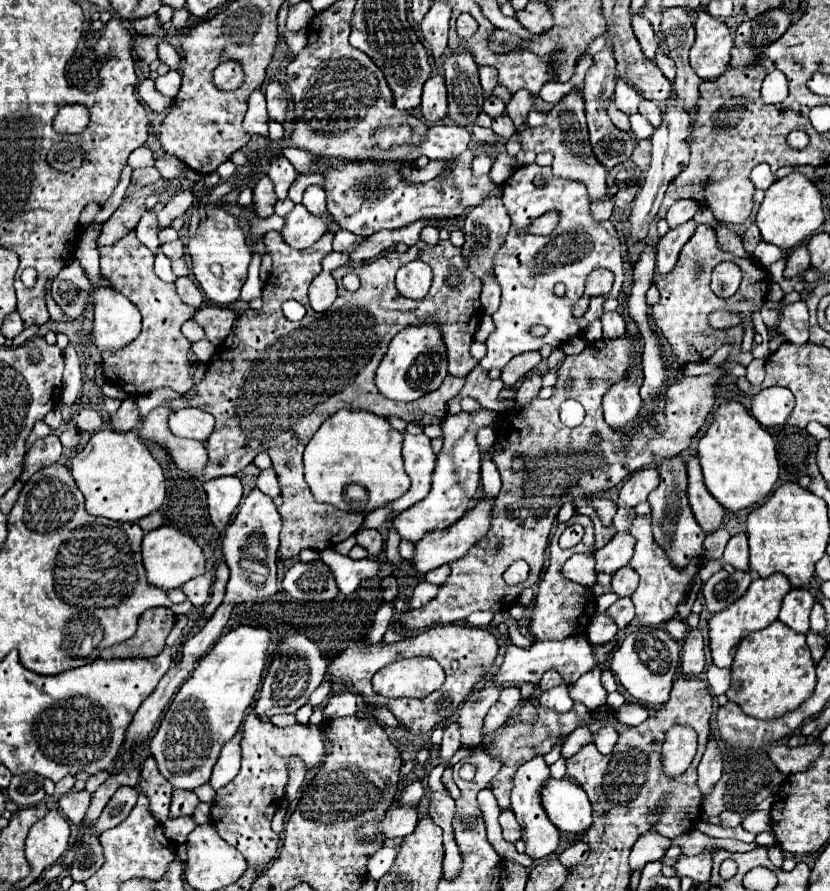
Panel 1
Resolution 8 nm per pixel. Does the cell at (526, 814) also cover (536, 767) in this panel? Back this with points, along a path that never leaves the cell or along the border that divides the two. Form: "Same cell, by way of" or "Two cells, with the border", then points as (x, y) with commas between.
Same cell, by way of (532, 784)

